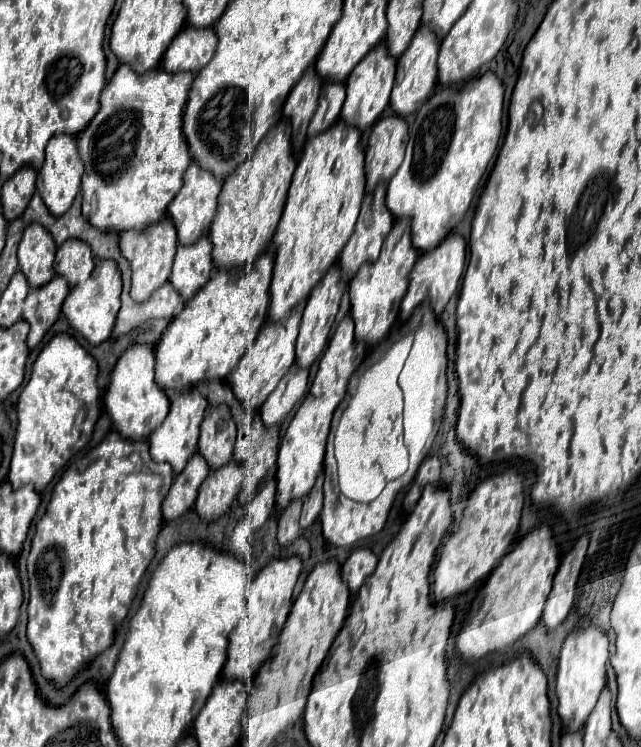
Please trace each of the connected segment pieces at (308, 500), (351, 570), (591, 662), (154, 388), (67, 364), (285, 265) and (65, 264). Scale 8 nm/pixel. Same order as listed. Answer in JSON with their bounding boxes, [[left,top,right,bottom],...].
[[300,474,324,528],[344,550,378,596],[556,626,608,730],[104,344,168,440],[8,334,100,492],[268,120,364,322],[54,240,94,286]]

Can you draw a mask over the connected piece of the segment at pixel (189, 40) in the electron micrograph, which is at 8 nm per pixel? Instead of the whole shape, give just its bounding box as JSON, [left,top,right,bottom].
[164,28,218,72]

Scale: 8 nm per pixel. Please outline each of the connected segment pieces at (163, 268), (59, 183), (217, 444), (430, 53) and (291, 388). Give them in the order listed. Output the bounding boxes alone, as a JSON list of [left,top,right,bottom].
[[120,218,178,302],[36,134,84,216],[198,406,236,468],[390,24,440,116],[260,366,308,426]]

